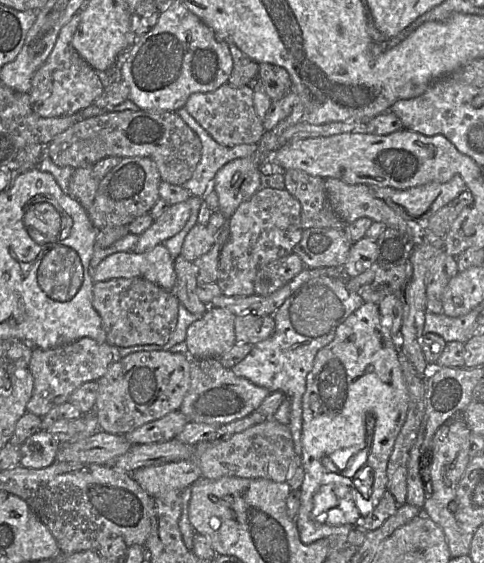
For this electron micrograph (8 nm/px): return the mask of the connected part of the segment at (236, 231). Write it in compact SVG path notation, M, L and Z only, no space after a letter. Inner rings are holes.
M263 188L243 202L228 221L229 238L220 250L217 284L229 297L254 295L254 279L263 265L293 253L302 238L301 204L286 189Z

